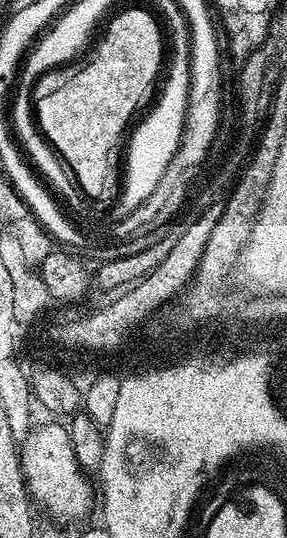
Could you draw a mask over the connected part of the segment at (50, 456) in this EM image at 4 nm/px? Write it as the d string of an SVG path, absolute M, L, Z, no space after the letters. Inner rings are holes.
M52 420L52 423L49 426L40 426L38 425L35 428L32 428L28 433L28 438L22 442L22 445L19 447L20 452L20 466L24 469L24 484L27 487L28 493L30 495L31 501L35 503L37 507L39 505L42 509L45 510L46 513L49 514L52 518L57 518L60 522L76 522L79 518L84 518L88 513L92 510L92 486L88 483L89 475L85 473L85 471L80 469L80 465L78 464L78 460L74 456L74 448L70 444L70 436L68 435L67 425L61 424L59 426L59 421Z

